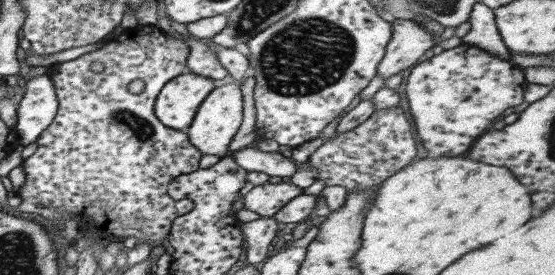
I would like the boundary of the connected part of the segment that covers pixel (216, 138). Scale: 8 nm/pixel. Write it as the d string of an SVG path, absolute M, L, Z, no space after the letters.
M225 84L215 88L203 100L198 112L194 115L193 123L187 128L189 141L203 154L227 157L229 143L243 122L243 96L239 84Z

